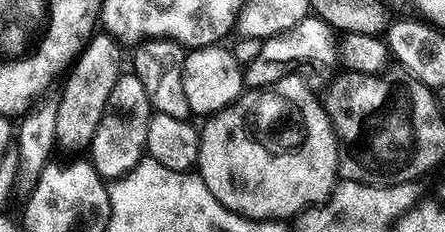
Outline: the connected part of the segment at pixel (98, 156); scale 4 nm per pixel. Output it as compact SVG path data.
M131 72L121 73L120 79L106 100L102 120L98 120L98 132L90 147L90 161L101 178L111 180L133 170L146 154L146 128L150 124L154 111L142 88L142 80Z

